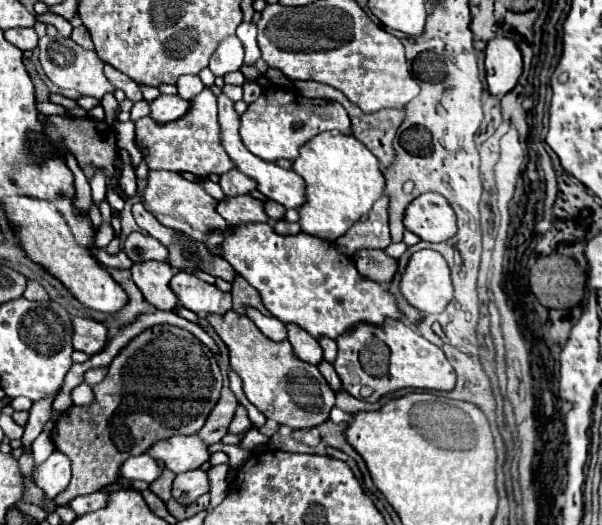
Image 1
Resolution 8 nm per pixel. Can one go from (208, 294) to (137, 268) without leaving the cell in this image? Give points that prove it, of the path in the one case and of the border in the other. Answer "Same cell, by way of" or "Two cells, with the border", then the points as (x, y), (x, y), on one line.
Two cells, with the border (174, 271), (169, 286), (176, 294), (181, 305)

